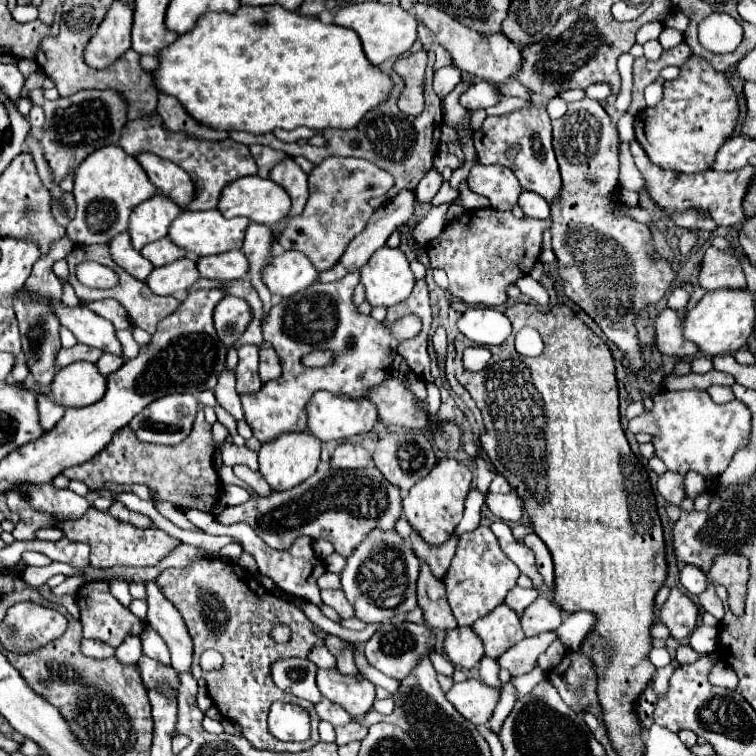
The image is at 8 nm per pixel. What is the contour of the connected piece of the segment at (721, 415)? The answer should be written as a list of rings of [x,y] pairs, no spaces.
[[[705,390],[664,391],[654,397],[652,411],[630,421],[630,431],[654,435],[656,455],[670,471],[698,471],[706,477],[724,473],[732,455],[748,443],[750,421],[752,411],[738,399],[718,405]]]

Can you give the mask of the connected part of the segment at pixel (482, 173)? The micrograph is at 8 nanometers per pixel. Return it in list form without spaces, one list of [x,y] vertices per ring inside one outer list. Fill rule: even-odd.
[[[474,165],[467,178],[472,191],[490,199],[490,205],[498,211],[512,211],[522,187],[508,167],[500,165]]]

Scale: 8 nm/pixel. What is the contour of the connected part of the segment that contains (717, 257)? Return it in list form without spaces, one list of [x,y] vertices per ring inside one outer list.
[[[708,247],[702,261],[702,273],[700,273],[700,285],[708,291],[718,287],[734,287],[744,289],[746,277],[740,263],[740,253],[730,247],[726,251]]]

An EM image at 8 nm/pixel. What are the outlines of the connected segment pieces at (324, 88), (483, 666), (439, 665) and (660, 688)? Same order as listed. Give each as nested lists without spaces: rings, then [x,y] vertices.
[[[242,5],[236,13],[208,13],[204,15],[196,27],[184,35],[180,35],[172,45],[168,45],[164,51],[160,51],[158,55],[160,65],[158,69],[152,73],[156,87],[168,95],[174,95],[184,109],[190,111],[190,115],[194,119],[198,119],[200,123],[214,127],[214,129],[222,129],[222,131],[248,131],[248,133],[270,133],[276,127],[280,129],[296,129],[296,127],[310,127],[316,131],[324,131],[324,129],[352,129],[360,123],[360,119],[372,111],[374,107],[382,105],[388,101],[390,93],[392,93],[392,79],[390,75],[386,75],[382,69],[378,69],[376,65],[372,65],[360,45],[360,37],[356,35],[356,31],[348,29],[348,27],[340,27],[340,25],[324,25],[318,17],[306,17],[306,15],[298,15],[292,11],[286,11],[280,5],[268,5],[268,7],[254,7],[254,5]]]
[[[492,657],[482,658],[479,667],[481,681],[500,689],[502,683],[500,683],[500,679],[498,679],[498,671],[500,671],[500,665],[498,665],[496,659],[492,659]]]
[[[434,651],[434,653],[430,655],[430,661],[432,661],[434,669],[436,669],[440,675],[448,675],[448,677],[454,675],[454,665],[452,665],[450,661],[446,661],[438,651]]]
[[[672,665],[662,667],[662,669],[656,671],[656,677],[654,677],[654,683],[652,683],[652,685],[654,685],[654,691],[656,691],[658,695],[662,695],[662,693],[668,689],[668,679],[670,679],[672,671],[674,671]]]

